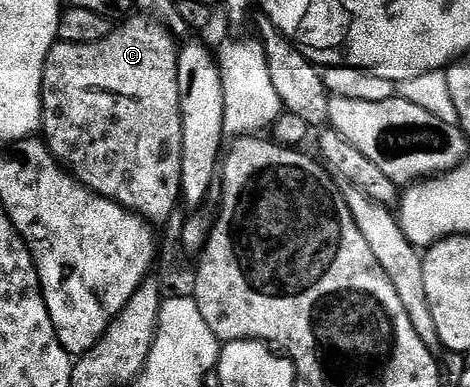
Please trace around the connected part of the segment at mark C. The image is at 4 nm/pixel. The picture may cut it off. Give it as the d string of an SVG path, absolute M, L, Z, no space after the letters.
M129 16L98 42L58 41L47 56L43 72L43 138L49 150L88 190L102 194L120 206L128 206L134 214L140 214L153 224L167 221L177 201L180 203L183 198L183 124L178 53L178 39L156 18Z

